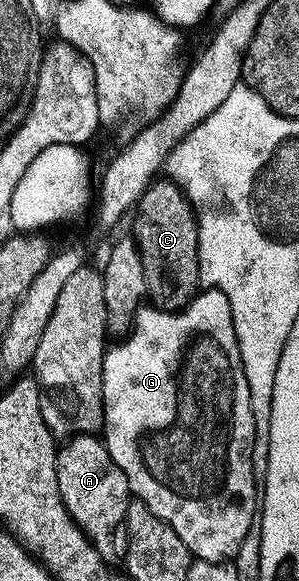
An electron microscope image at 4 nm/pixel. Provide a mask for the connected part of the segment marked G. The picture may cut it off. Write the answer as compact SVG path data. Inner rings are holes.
M203 291L195 296L188 307L181 310L163 310L157 306L143 306L134 319L134 328L129 336L121 341L119 348L111 347L106 353L102 371L102 393L106 407L104 443L116 466L124 470L130 483L131 493L147 504L147 509L158 519L162 519L180 536L195 561L204 564L230 564L237 561L240 546L248 538L248 530L256 527L260 516L260 485L252 470L252 450L258 437L256 418L252 414L252 394L248 378L244 374L242 361L242 342L234 325L232 306L223 292Z

